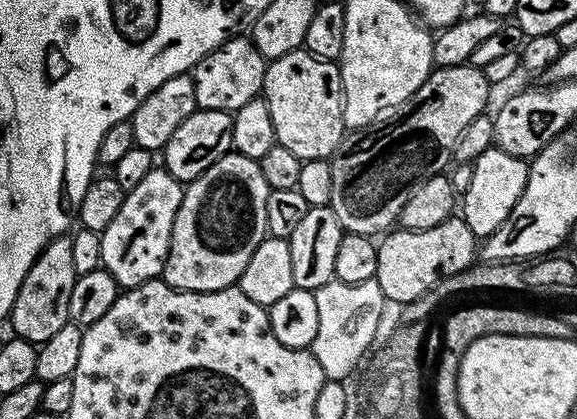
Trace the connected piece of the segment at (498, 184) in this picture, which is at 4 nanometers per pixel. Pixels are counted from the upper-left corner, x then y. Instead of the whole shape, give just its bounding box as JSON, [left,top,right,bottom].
[460,147,530,239]

